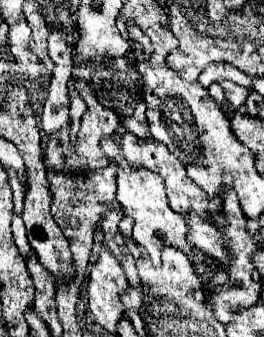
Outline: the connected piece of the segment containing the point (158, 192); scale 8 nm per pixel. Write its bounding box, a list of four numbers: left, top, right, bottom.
[100,135,228,293]

